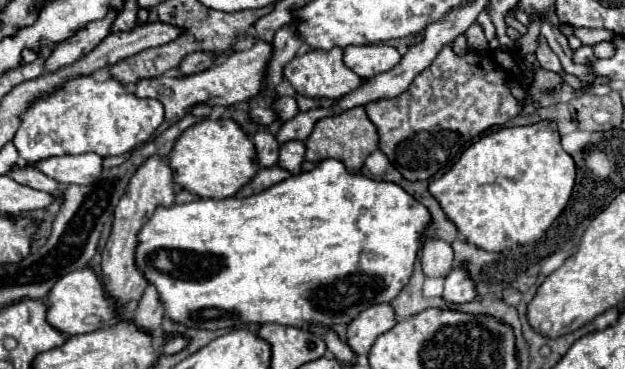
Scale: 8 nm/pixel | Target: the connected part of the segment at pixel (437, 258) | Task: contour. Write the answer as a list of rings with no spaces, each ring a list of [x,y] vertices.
[[[429,238],[421,248],[421,266],[425,276],[445,278],[453,268],[453,248],[441,238]]]

